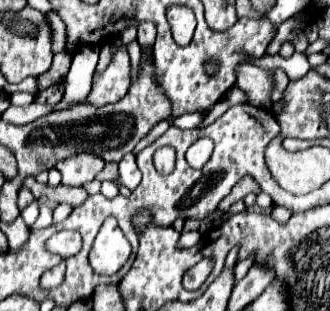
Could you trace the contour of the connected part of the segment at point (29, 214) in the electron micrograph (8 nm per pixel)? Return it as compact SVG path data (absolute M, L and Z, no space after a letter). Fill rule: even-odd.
M34 200L30 205L21 210L20 215L24 219L25 223L28 226L31 226L36 221L39 215L39 207L37 201Z

